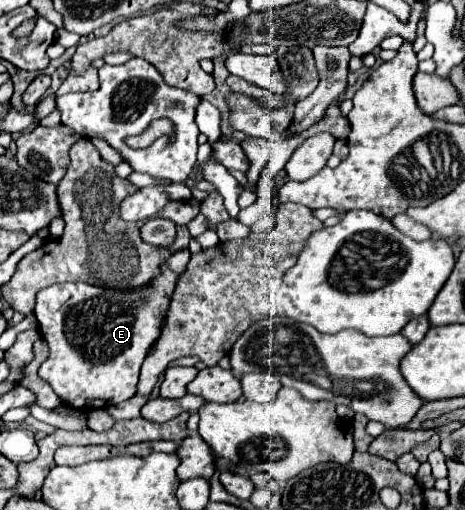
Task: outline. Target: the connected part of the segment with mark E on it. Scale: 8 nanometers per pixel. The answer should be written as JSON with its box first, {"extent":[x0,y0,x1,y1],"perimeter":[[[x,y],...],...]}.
{"extent":[34,247,190,411],"perimeter":[[[188,247],[176,251],[168,257],[164,267],[160,267],[158,279],[152,279],[148,287],[142,289],[104,289],[88,283],[60,283],[48,289],[42,289],[36,297],[34,315],[38,319],[42,337],[50,345],[50,357],[40,367],[40,377],[52,385],[62,403],[88,411],[88,409],[104,409],[122,401],[128,401],[136,395],[140,365],[148,353],[148,349],[158,341],[162,331],[162,319],[168,313],[170,297],[176,287],[176,279],[186,271],[190,259]]]}

